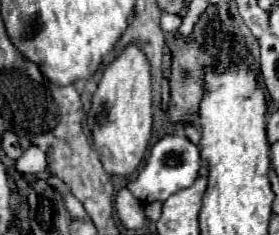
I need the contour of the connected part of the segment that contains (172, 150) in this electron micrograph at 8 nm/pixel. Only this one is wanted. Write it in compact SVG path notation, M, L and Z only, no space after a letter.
M180 133L164 135L150 149L150 155L148 155L142 171L132 181L128 181L128 189L142 203L166 201L172 193L190 187L194 183L194 179L198 177L198 169L200 169L200 151L198 151L198 147L194 143L190 143L190 139L180 135Z

